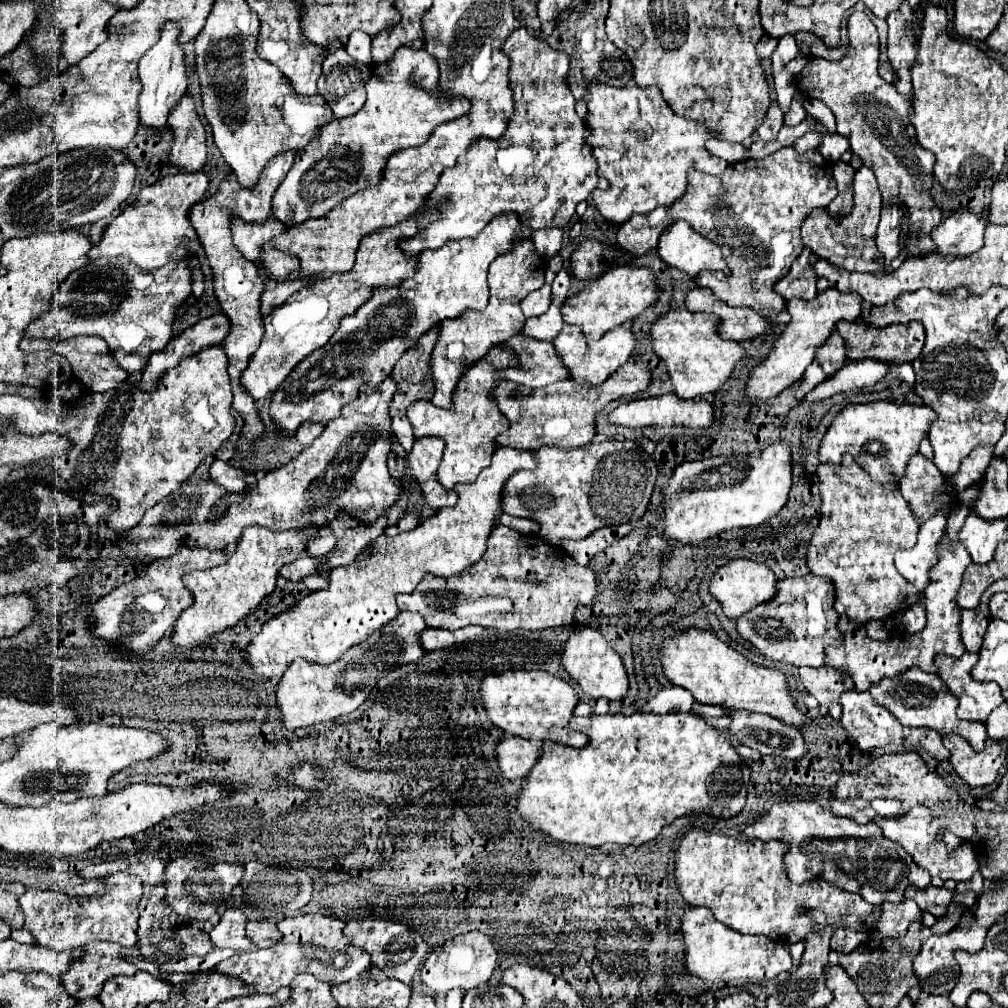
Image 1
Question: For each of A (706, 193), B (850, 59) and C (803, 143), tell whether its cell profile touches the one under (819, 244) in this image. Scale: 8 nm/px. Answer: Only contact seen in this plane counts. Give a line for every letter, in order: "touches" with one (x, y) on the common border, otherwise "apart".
A: touches (804, 220)
B: touches (880, 211)
C: apart

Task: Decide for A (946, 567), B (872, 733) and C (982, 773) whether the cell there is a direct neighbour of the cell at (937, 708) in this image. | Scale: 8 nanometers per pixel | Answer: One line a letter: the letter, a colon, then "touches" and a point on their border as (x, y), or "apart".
A: touches (902, 672)
B: touches (886, 709)
C: touches (967, 741)

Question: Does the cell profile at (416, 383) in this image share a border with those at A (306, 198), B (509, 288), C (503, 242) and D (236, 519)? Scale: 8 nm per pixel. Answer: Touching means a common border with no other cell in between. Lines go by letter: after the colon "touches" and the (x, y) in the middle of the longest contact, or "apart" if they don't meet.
A: apart
B: touches (431, 375)
C: touches (404, 352)
D: touches (388, 407)

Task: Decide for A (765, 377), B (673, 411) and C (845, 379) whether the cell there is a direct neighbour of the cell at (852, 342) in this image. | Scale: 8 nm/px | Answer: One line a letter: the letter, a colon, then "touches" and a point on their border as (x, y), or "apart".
A: touches (845, 320)
B: apart
C: touches (872, 358)

